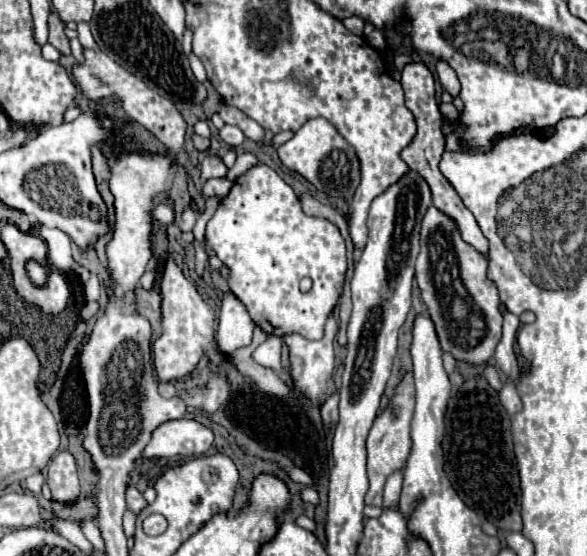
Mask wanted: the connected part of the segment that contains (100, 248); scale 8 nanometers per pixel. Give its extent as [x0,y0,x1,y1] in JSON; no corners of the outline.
[95,233,110,273]

